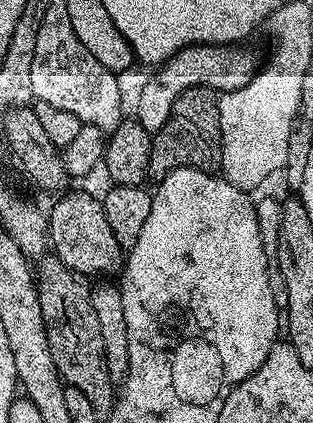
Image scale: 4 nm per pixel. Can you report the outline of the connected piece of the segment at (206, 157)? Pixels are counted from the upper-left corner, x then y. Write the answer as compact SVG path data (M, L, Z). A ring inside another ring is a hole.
M194 86L179 94L167 122L153 136L149 163L150 177L160 178L180 168L198 168L204 172L220 169L221 136L217 109L218 97L218 93L209 86Z

